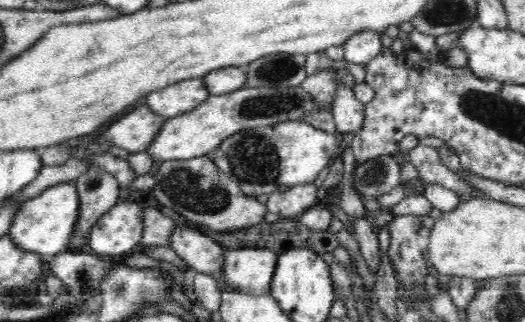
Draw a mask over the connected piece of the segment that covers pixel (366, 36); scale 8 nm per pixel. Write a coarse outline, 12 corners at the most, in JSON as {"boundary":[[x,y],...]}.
{"boundary":[[360,31],[342,46],[345,61],[366,65],[382,50],[381,33]]}

